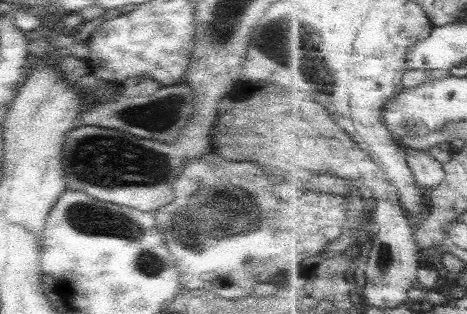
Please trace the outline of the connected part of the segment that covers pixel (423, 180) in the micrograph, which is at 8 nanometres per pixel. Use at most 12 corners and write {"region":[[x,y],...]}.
{"region":[[427,150],[407,158],[419,186],[435,189],[446,179],[445,163]]}

